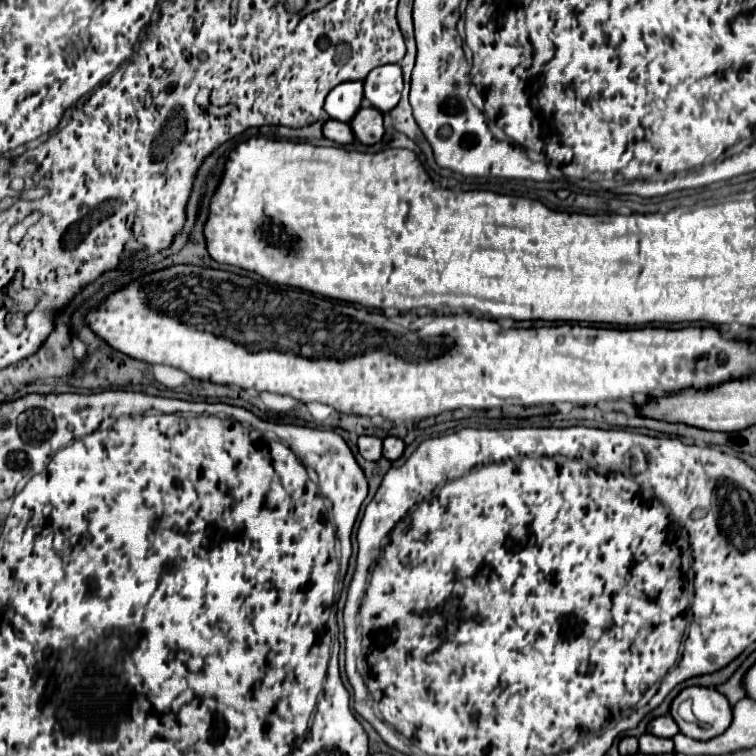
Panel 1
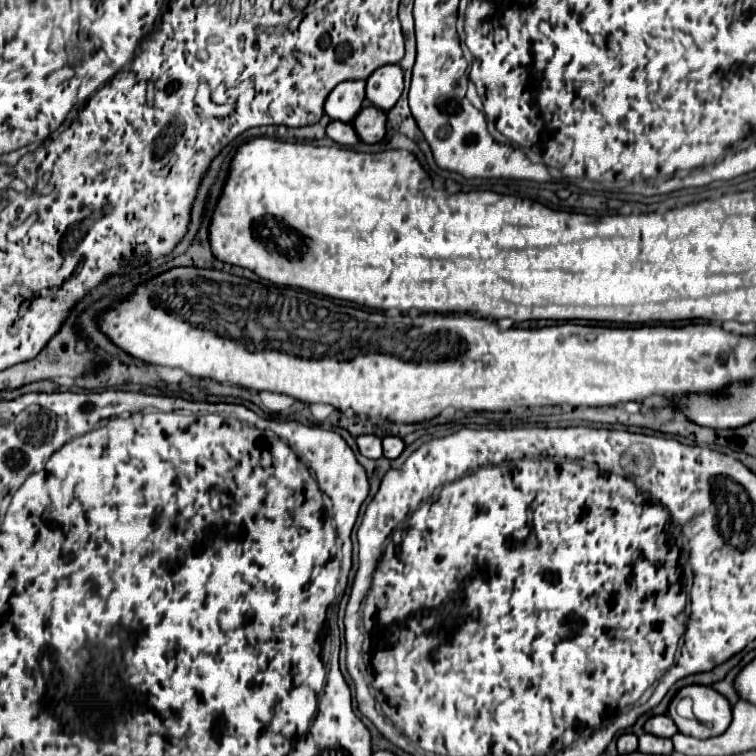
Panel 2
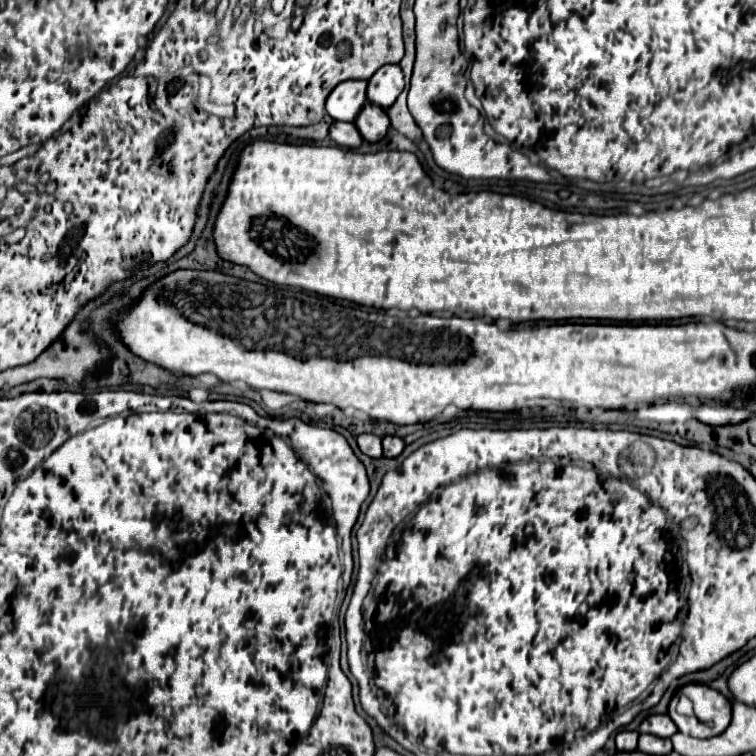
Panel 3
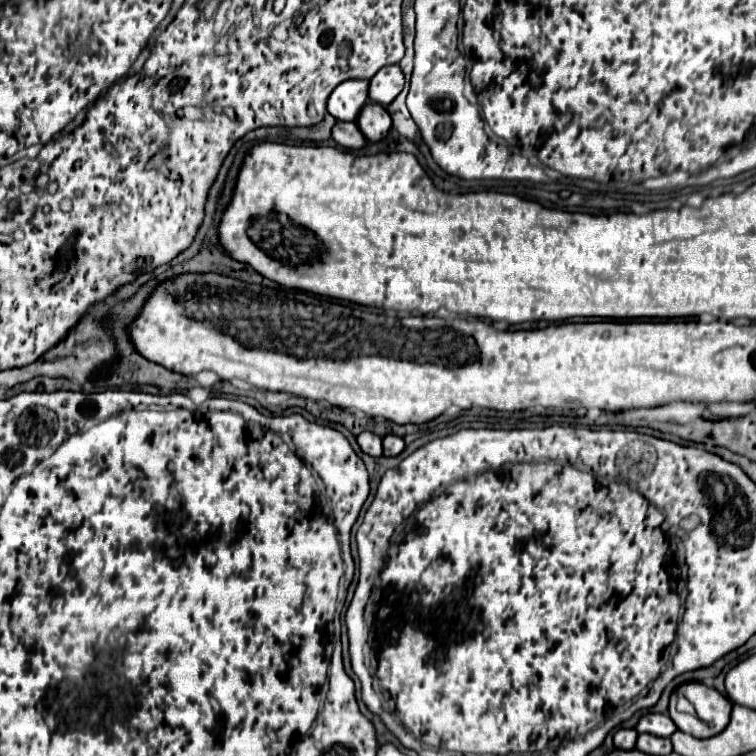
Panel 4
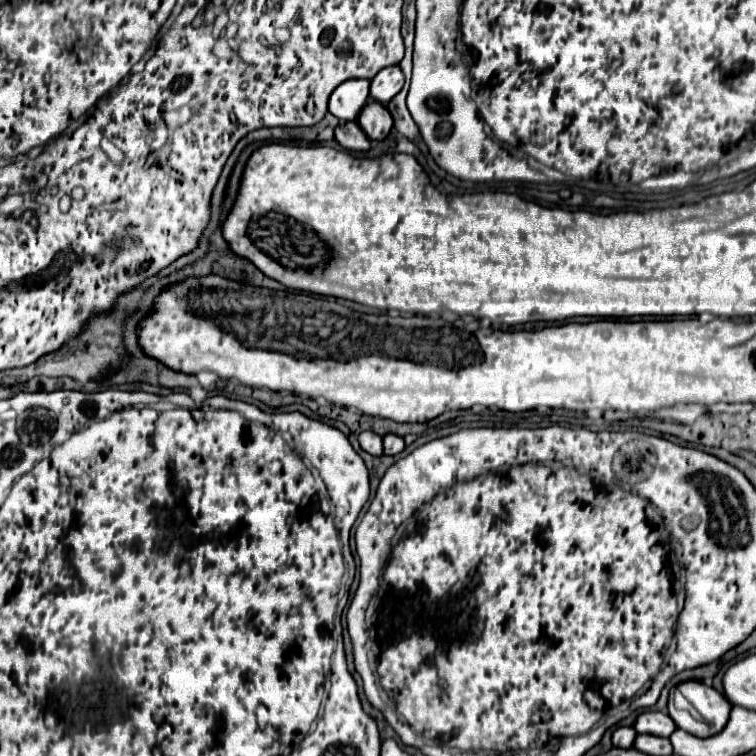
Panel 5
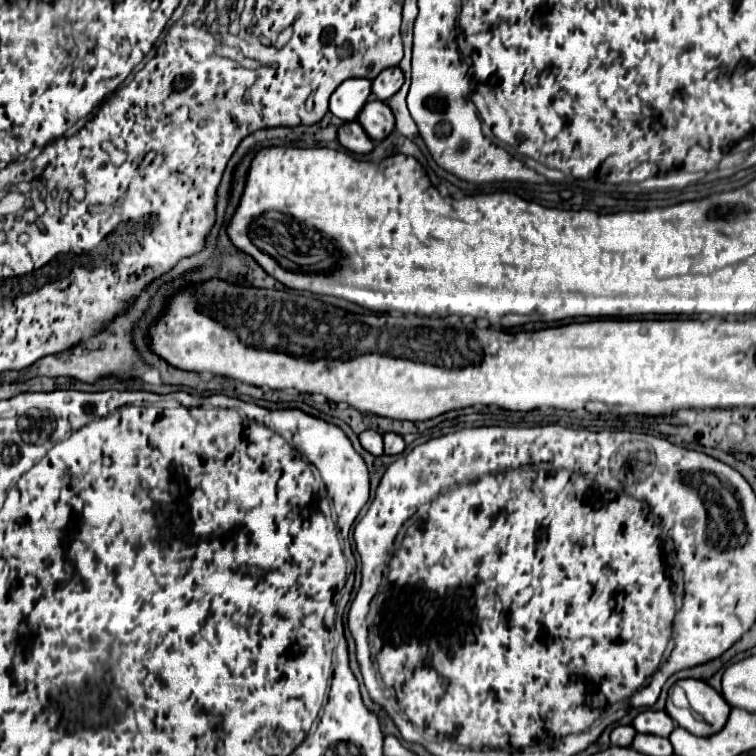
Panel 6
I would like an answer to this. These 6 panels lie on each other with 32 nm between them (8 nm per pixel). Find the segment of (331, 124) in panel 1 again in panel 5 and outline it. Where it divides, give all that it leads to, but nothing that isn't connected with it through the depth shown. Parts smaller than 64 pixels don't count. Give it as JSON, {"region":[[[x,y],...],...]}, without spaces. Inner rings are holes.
{"region":[[[340,122],[334,130],[334,138],[342,148],[352,152],[366,152],[370,148],[370,140],[356,122]]]}

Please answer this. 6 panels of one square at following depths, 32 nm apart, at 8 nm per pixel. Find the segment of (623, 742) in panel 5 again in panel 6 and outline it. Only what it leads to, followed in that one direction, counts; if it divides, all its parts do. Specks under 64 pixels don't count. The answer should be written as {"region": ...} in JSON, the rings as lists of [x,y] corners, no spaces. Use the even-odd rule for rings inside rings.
{"region":[[[616,726],[610,734],[612,746],[630,746],[636,736],[636,730],[632,726]]]}

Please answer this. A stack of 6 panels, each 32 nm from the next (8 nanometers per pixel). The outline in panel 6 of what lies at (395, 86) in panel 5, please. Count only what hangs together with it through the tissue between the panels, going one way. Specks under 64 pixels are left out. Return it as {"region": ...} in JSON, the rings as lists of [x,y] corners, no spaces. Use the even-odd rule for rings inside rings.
{"region":[[[398,66],[386,68],[382,70],[374,80],[372,80],[372,94],[376,96],[376,100],[386,102],[388,98],[392,98],[404,84],[404,74]]]}

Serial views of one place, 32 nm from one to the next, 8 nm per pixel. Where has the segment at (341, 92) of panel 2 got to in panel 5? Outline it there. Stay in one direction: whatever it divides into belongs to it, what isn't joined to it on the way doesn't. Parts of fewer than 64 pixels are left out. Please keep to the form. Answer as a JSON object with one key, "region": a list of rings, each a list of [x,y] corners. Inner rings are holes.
{"region":[[[346,80],[342,82],[328,100],[328,110],[338,120],[356,120],[364,104],[368,102],[370,80]]]}

